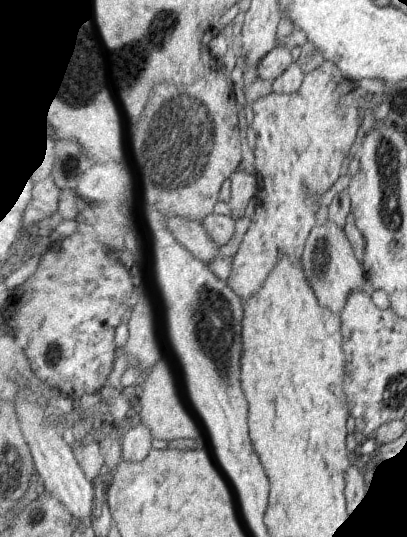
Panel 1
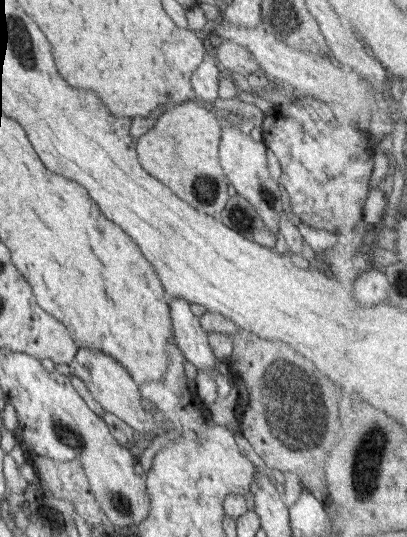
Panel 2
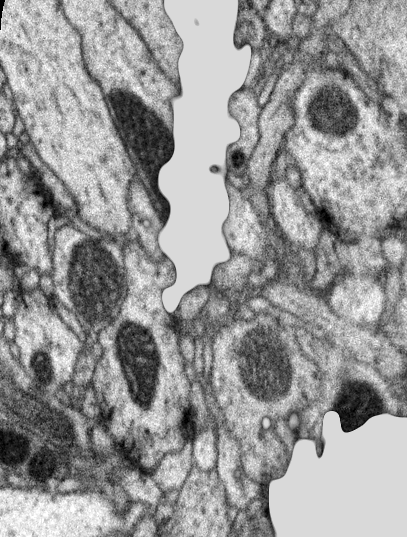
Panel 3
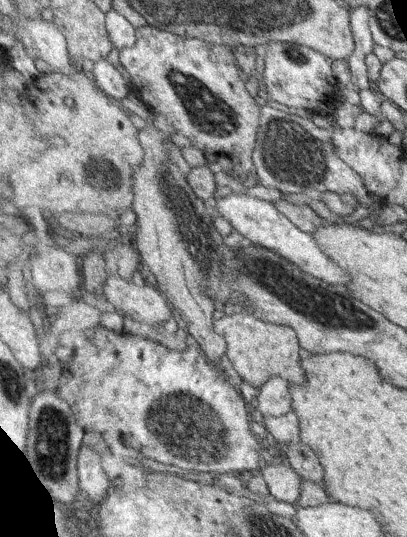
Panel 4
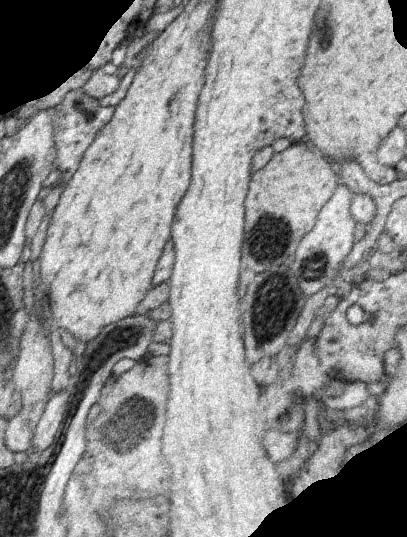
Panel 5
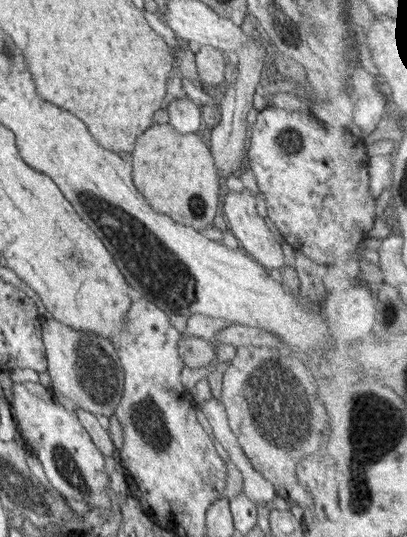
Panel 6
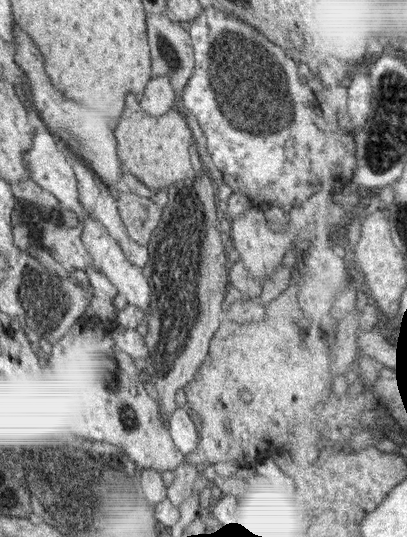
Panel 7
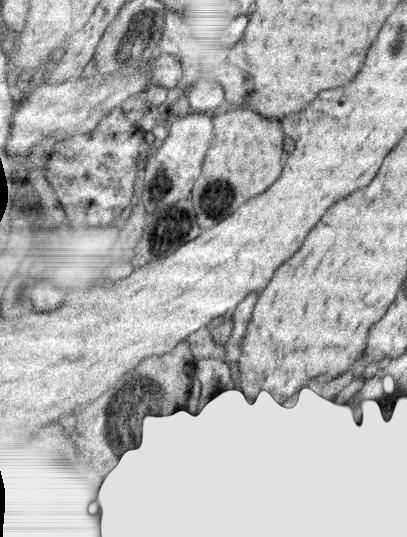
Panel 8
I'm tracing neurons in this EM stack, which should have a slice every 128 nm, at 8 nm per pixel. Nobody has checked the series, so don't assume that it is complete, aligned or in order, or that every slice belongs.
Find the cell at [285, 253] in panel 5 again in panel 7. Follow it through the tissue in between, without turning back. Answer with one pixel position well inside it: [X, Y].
[156, 150]

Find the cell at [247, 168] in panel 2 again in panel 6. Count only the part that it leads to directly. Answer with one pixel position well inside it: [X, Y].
[241, 208]

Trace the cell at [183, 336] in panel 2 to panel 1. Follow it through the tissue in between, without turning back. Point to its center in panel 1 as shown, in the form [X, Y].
[243, 183]

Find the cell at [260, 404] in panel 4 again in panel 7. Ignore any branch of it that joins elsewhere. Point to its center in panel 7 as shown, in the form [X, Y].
[158, 99]

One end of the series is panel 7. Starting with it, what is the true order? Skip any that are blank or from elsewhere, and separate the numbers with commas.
7, 4, 3, 6, 1, 2, 8, 5

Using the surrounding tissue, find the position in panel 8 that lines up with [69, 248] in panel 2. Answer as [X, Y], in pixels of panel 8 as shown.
[356, 253]

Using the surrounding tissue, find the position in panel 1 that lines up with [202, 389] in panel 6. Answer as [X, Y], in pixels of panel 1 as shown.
[244, 201]

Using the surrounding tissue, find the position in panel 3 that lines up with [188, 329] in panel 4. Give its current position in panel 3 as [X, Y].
[268, 184]

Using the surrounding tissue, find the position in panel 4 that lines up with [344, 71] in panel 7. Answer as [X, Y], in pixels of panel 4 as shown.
[115, 481]

